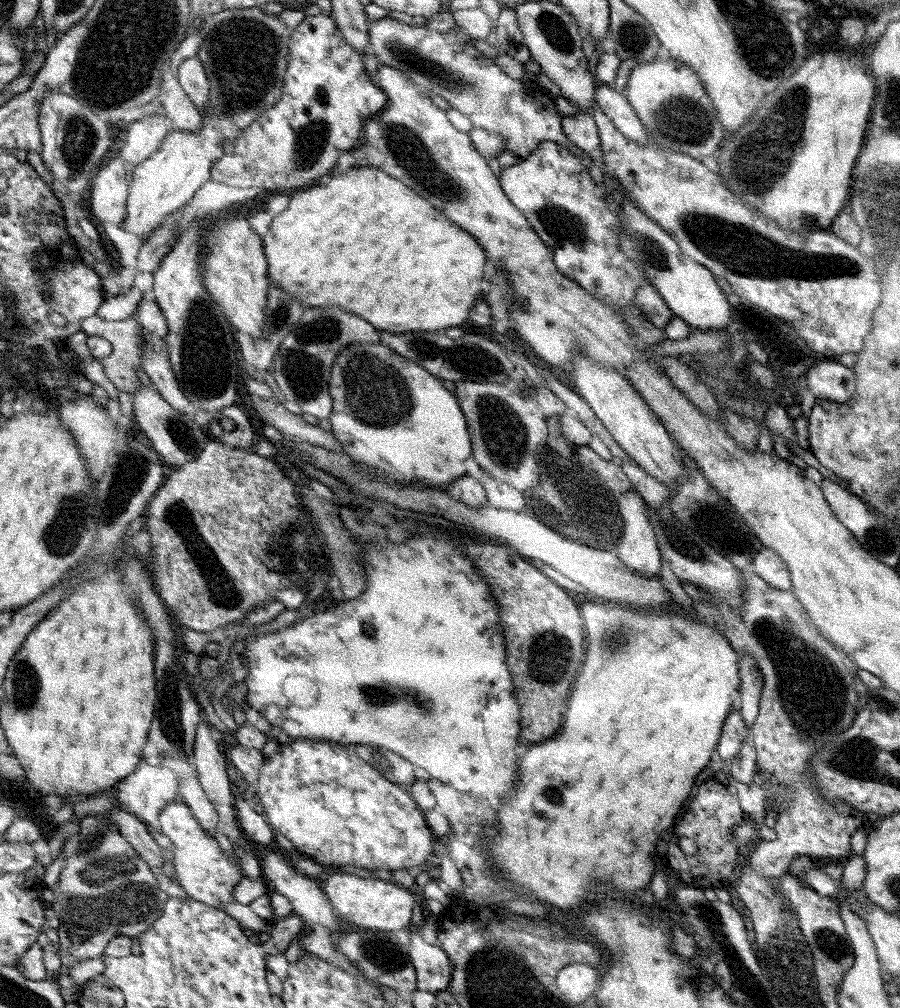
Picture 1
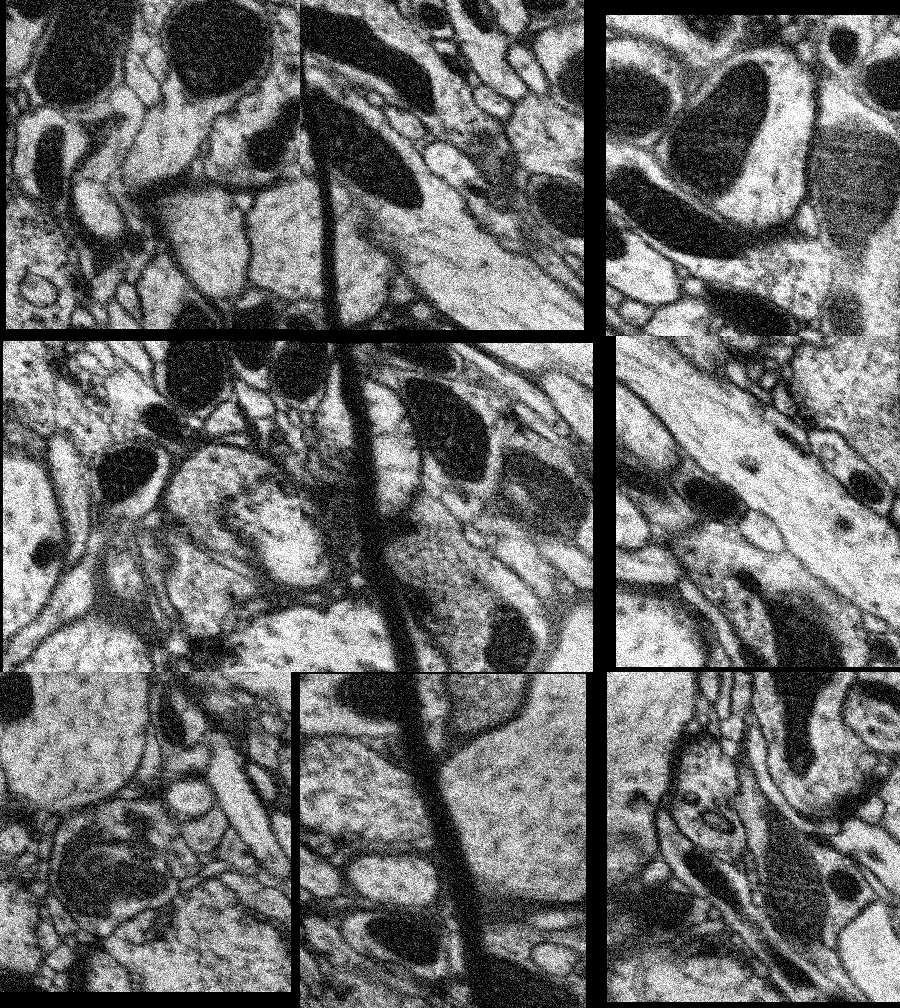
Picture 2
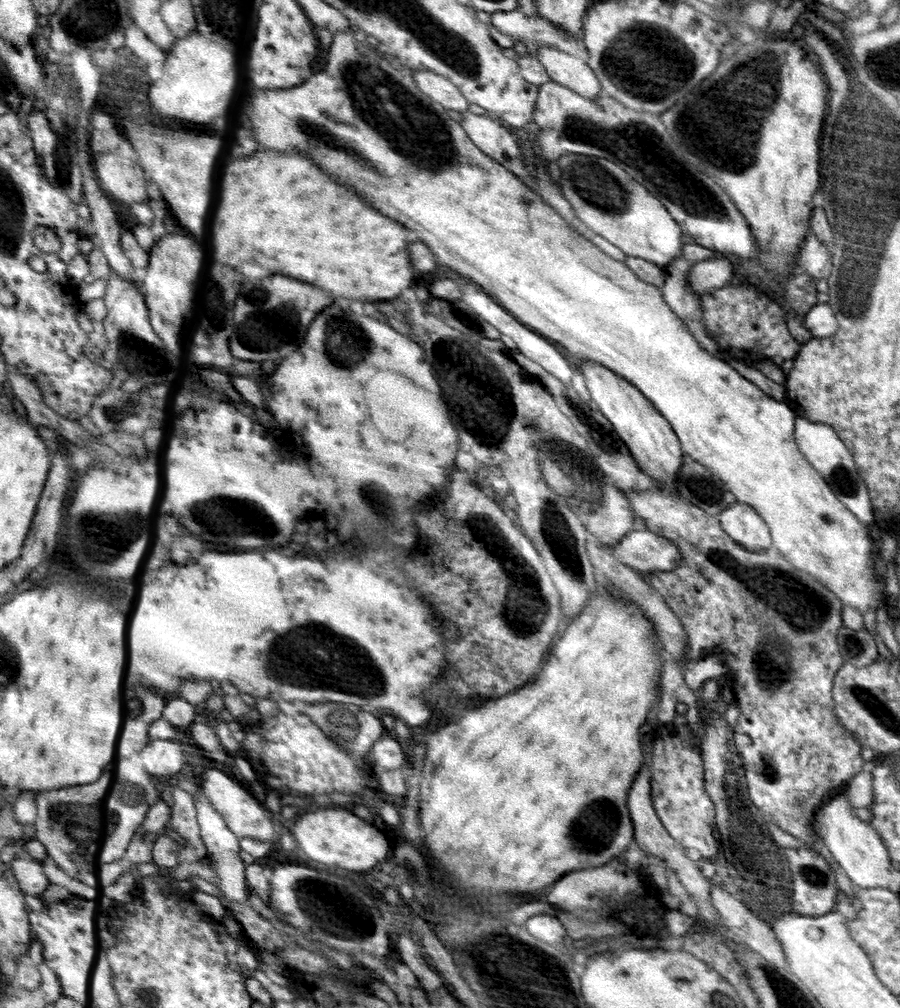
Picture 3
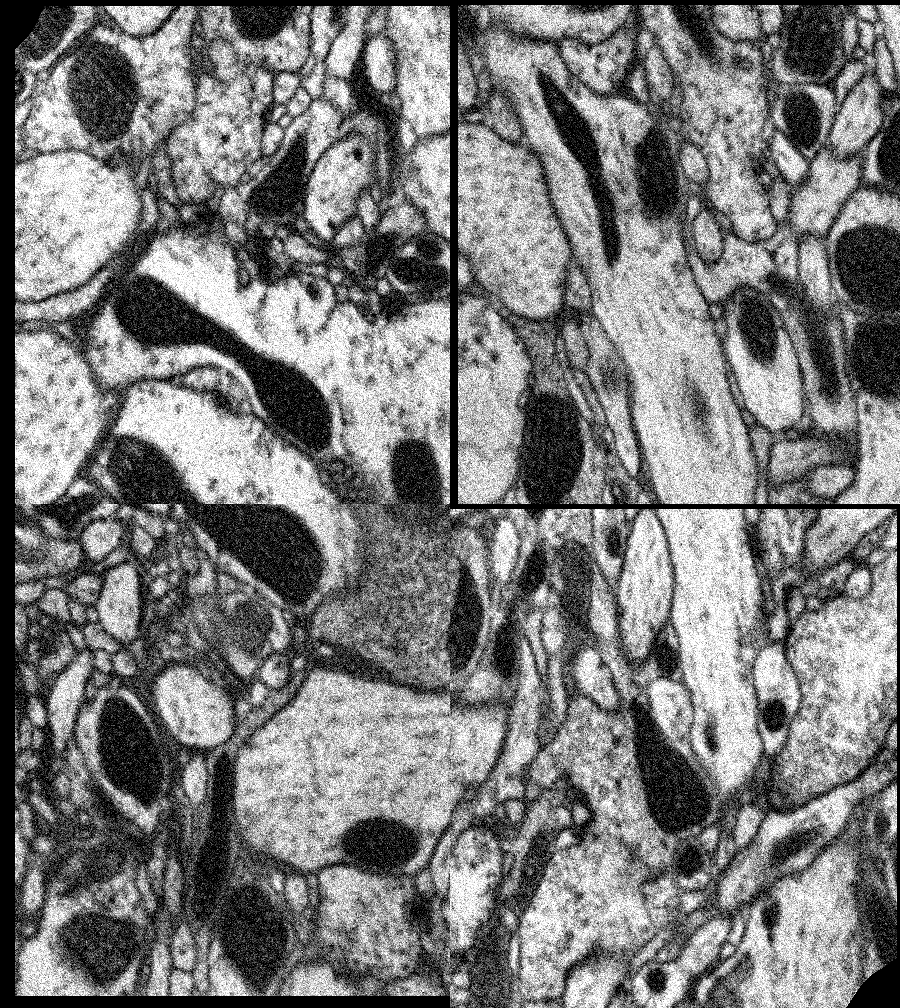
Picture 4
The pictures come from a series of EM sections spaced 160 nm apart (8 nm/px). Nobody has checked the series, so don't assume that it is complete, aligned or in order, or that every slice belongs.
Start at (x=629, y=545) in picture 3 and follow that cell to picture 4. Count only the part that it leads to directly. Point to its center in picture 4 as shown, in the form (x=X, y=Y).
(x=596, y=682)

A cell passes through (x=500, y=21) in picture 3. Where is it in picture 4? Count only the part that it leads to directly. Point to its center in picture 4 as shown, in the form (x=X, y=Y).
(x=794, y=167)

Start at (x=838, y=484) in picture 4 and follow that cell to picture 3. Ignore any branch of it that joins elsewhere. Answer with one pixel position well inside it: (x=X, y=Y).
(x=708, y=276)

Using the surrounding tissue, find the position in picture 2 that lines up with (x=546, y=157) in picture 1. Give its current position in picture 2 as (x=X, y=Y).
(x=468, y=128)

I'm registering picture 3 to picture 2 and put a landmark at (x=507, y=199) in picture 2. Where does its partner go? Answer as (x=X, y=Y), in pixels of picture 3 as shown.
(x=552, y=174)

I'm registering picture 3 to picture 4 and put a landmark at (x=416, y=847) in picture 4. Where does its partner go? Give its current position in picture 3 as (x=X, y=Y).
(x=614, y=819)

